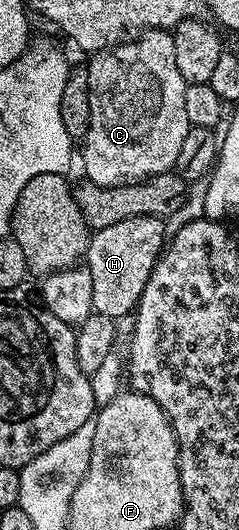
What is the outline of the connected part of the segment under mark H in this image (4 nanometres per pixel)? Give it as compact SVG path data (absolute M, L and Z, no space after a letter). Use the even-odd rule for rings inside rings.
M130 216L130 220L118 220L110 228L95 231L88 239L86 255L90 284L94 284L93 311L114 320L127 319L135 311L165 245L165 219L154 216Z

